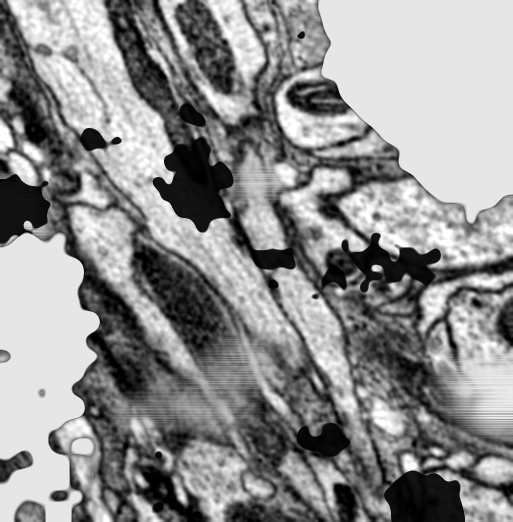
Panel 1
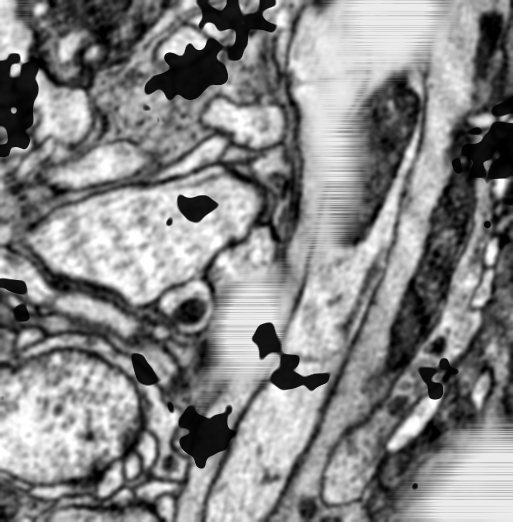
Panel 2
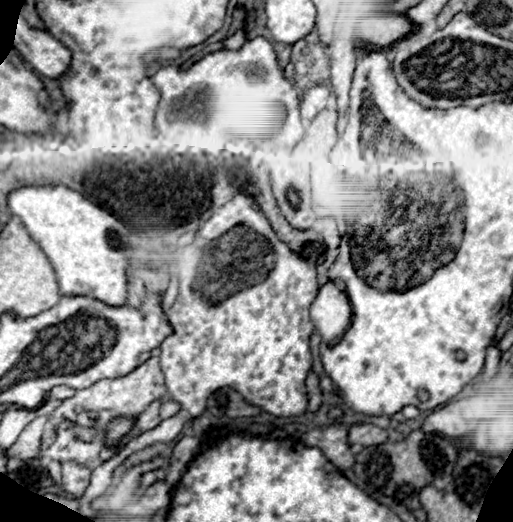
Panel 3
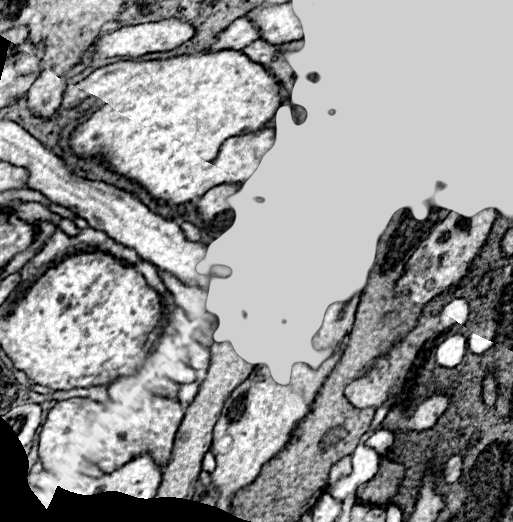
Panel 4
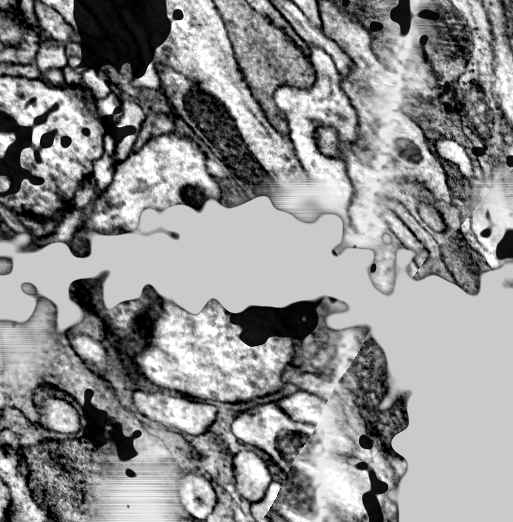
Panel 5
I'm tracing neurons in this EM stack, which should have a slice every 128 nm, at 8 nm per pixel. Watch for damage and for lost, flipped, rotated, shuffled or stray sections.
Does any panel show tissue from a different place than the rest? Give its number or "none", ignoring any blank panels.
3

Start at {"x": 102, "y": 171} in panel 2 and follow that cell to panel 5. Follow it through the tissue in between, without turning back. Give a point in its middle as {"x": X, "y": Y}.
{"x": 195, "y": 418}

